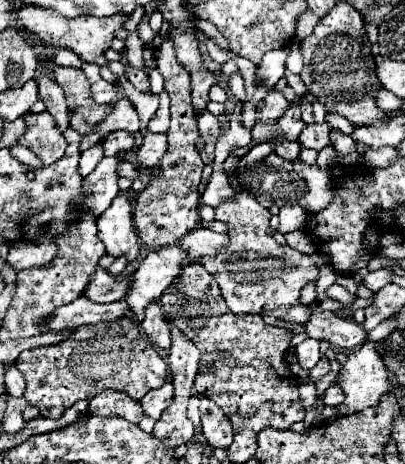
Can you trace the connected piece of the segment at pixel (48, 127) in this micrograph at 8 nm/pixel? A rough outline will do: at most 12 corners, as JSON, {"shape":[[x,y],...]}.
{"shape":[[29,111],[19,145],[51,165],[67,141],[51,113]]}

